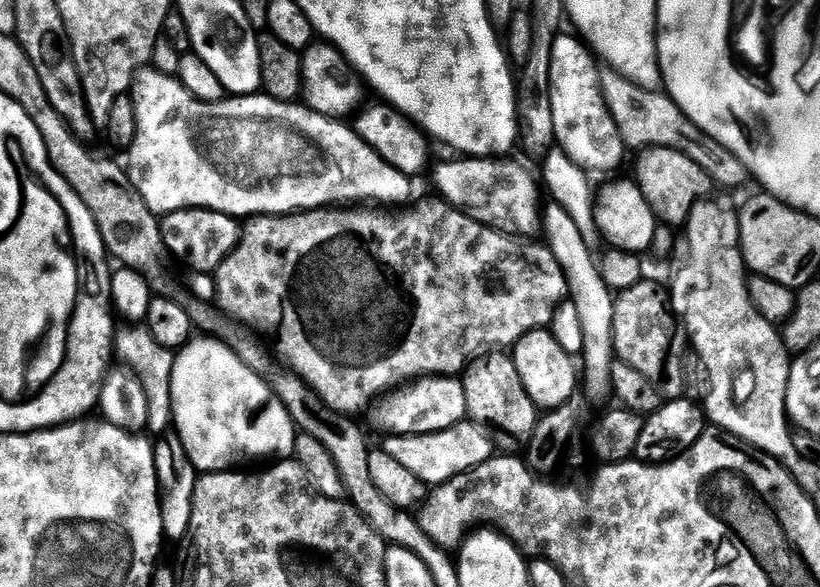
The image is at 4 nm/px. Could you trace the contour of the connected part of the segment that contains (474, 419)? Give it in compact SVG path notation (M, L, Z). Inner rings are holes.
M500 350L489 351L464 369L462 379L466 392L467 419L480 428L482 426L497 432L496 440L504 447L501 449L516 450L514 448L519 444L519 448L527 445L537 426L538 407L526 392L513 357Z

